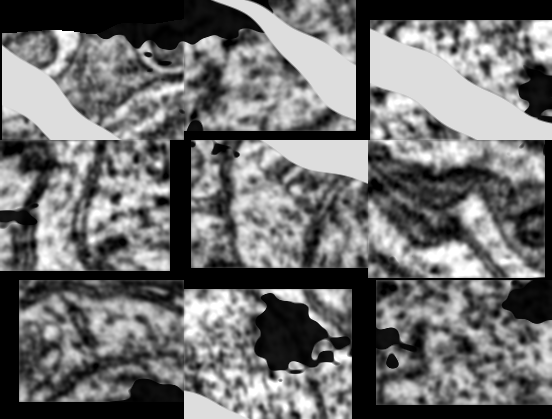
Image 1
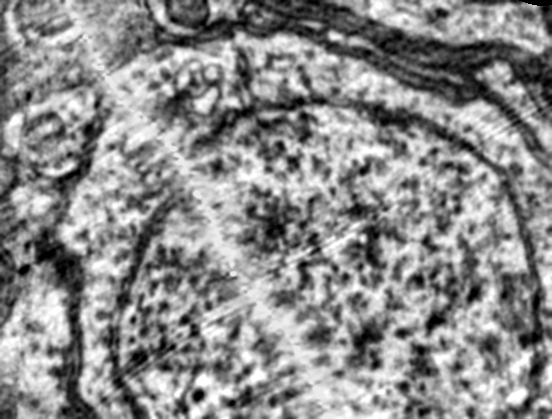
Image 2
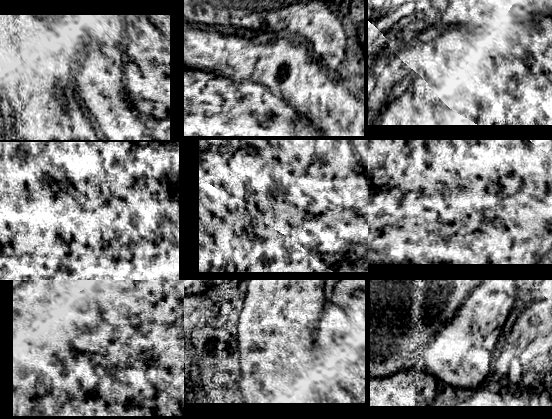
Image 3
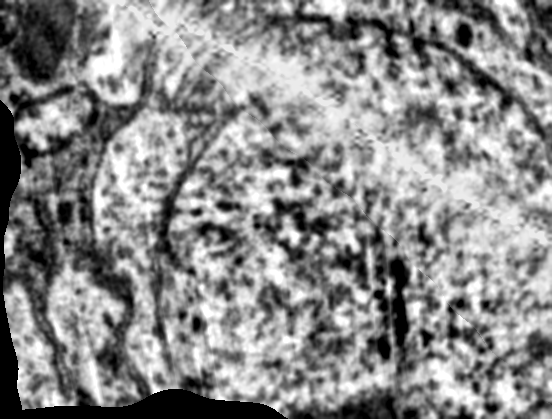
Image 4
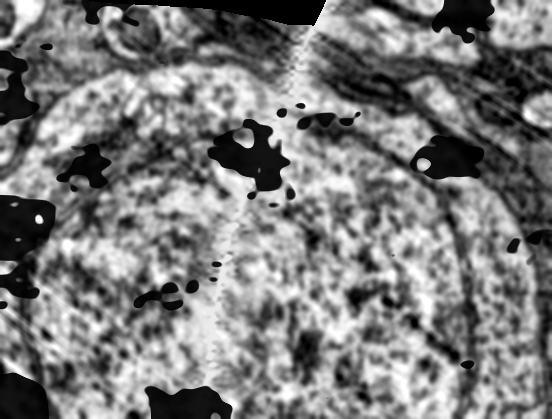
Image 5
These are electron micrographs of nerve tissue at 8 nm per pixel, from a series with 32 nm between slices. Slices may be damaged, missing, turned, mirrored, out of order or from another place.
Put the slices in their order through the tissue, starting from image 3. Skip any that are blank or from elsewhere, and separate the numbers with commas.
3, 4, 5, 2, 1

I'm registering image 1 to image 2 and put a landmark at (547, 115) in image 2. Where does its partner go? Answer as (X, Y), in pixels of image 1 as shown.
(518, 254)

